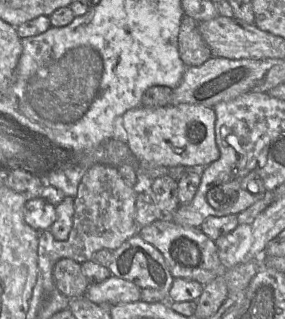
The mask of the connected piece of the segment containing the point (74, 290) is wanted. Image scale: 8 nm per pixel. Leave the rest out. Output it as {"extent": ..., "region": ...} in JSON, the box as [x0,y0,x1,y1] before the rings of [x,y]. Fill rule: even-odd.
{"extent":[53,258,90,299],"region":[[[62,258],[53,268],[57,289],[69,299],[84,297],[90,283],[82,272],[81,264],[70,258]]]}

